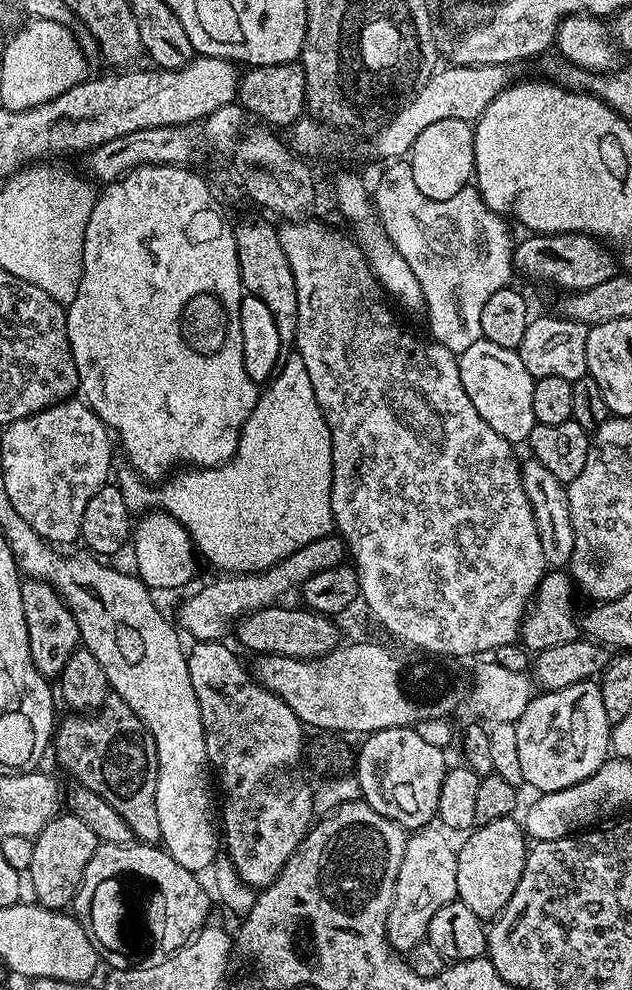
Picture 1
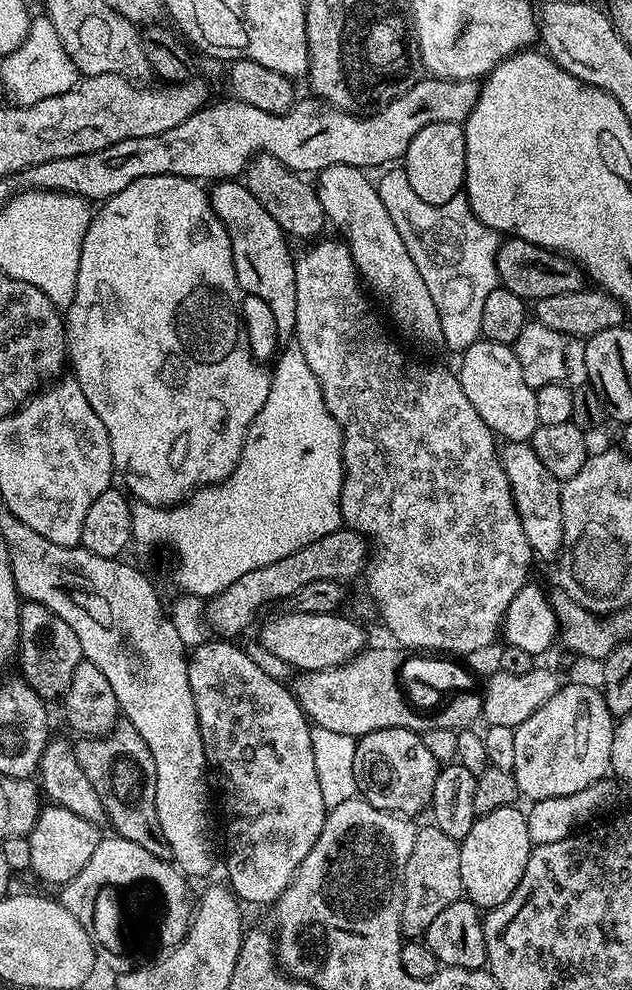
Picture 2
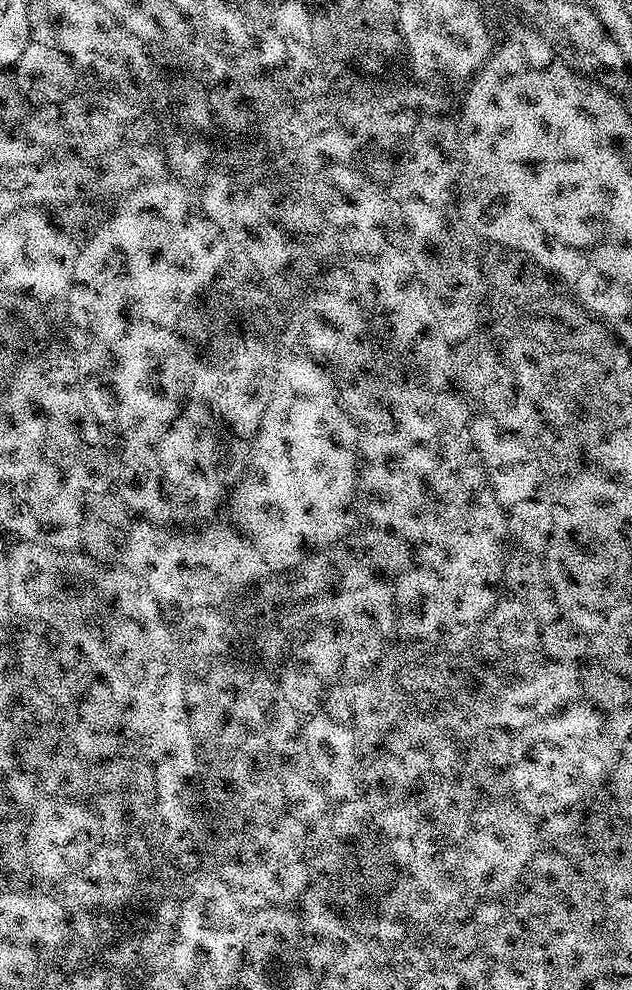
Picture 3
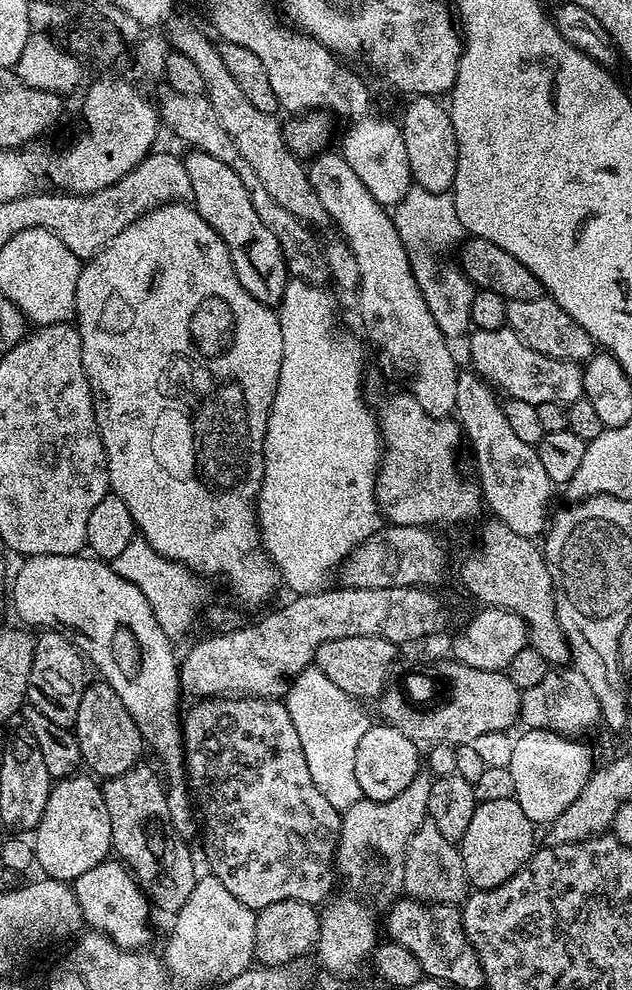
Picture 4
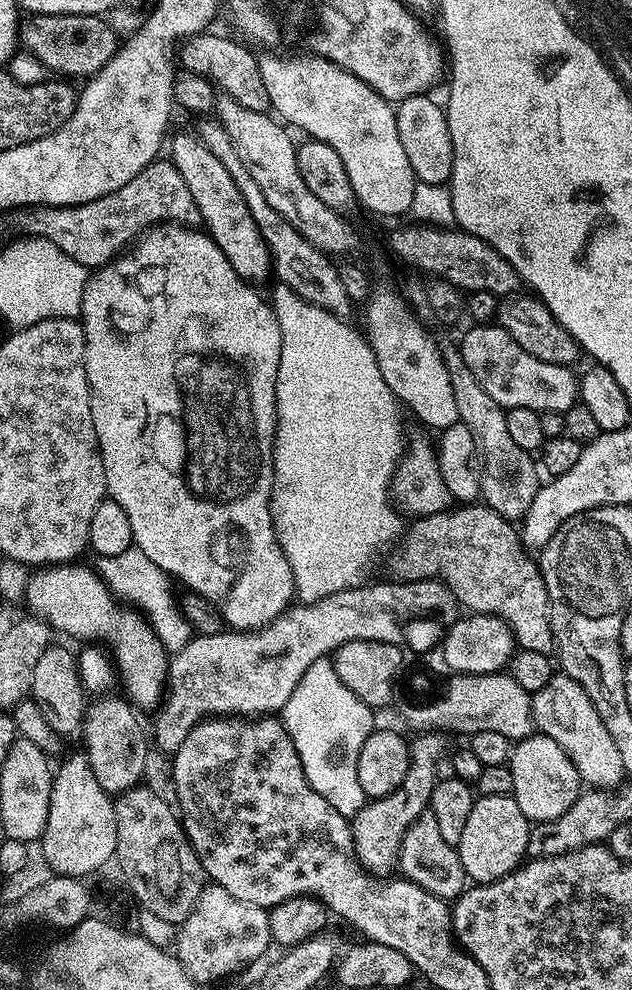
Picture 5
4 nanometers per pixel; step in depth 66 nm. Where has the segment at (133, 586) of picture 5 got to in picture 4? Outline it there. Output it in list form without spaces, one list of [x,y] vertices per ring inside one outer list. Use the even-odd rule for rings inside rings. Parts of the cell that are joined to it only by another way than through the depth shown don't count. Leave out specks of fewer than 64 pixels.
[[[142,538],[132,539],[130,546],[126,546],[126,550],[122,550],[122,554],[110,563],[119,576],[126,578],[126,582],[134,582],[134,586],[146,594],[146,602],[150,602],[154,618],[158,618],[158,626],[162,626],[162,634],[169,636],[173,642],[179,641],[179,636],[186,635],[195,620],[197,623],[206,603],[205,581],[192,568],[175,560],[167,560]]]

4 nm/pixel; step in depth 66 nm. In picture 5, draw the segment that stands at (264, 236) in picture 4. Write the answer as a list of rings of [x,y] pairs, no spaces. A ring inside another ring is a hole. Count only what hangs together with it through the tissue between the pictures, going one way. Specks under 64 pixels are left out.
[[[180,132],[174,136],[175,134],[171,137],[168,146],[168,150],[171,150],[168,153],[169,157],[185,179],[195,206],[199,210],[201,221],[212,240],[226,254],[235,272],[244,280],[259,284],[258,282],[264,281],[268,276],[270,278],[273,269],[271,252],[226,166],[223,166],[222,162],[202,143],[197,133]]]

